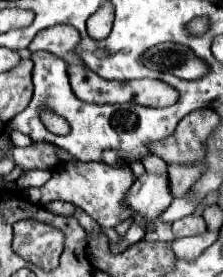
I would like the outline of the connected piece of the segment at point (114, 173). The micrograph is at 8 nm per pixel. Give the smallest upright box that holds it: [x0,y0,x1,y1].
[27,161,133,227]

